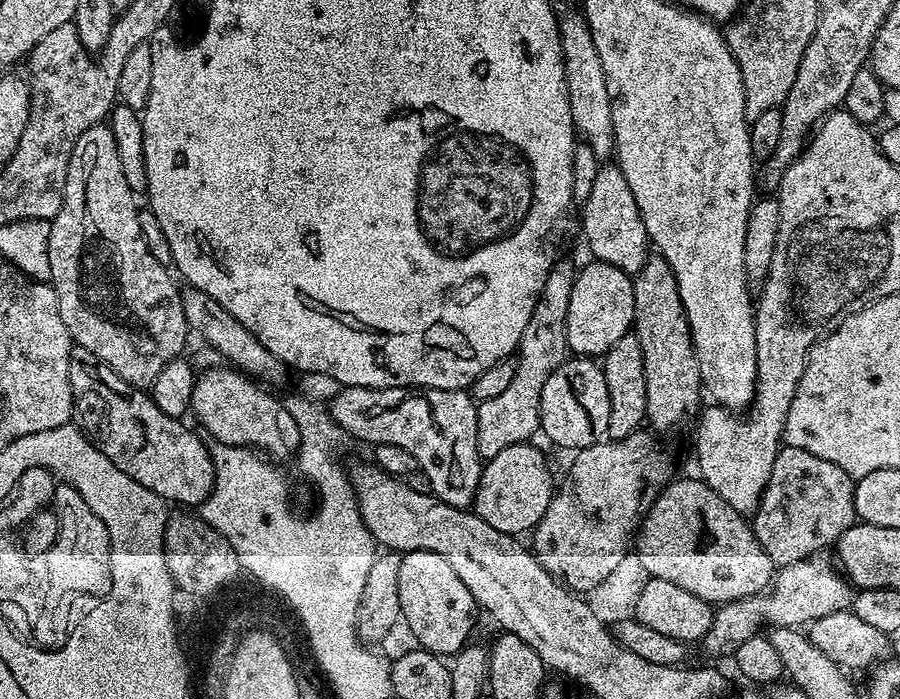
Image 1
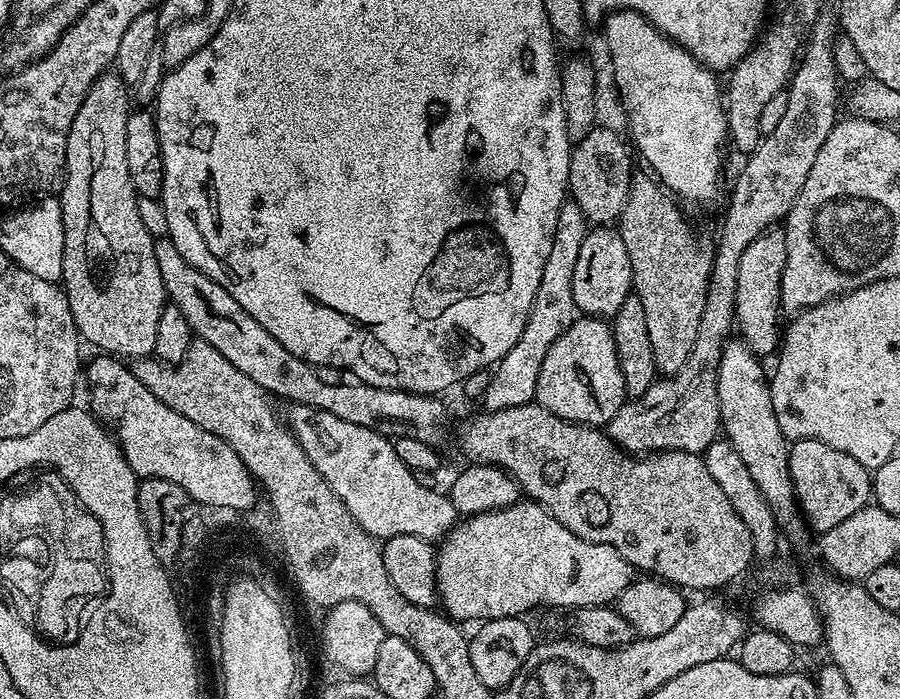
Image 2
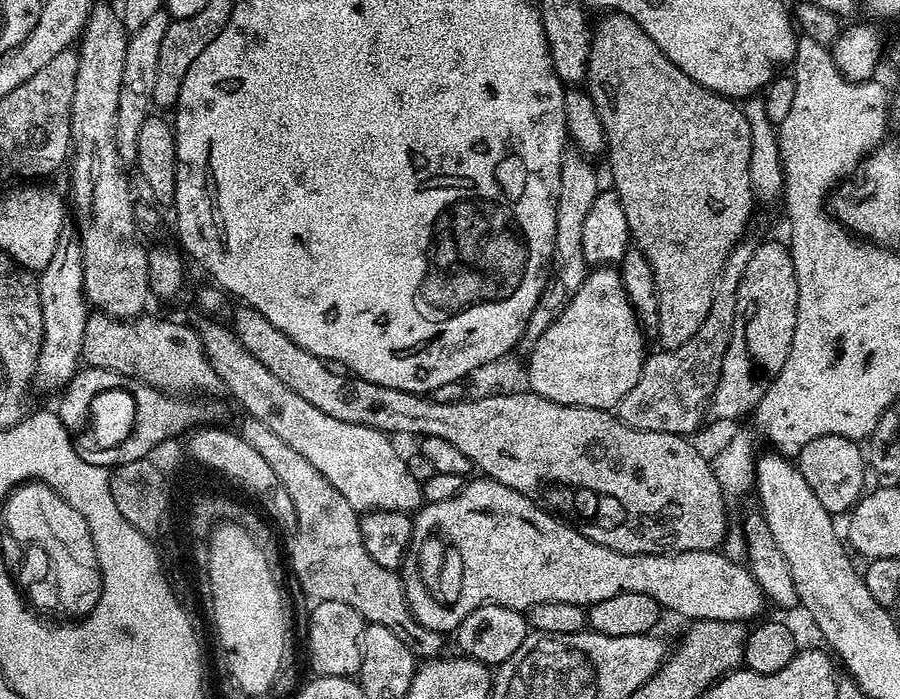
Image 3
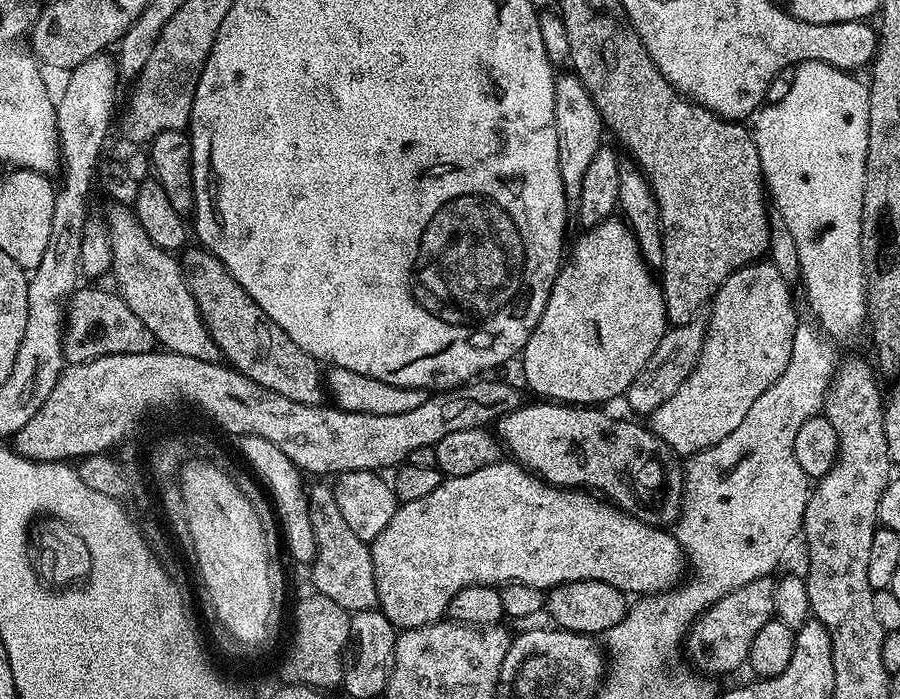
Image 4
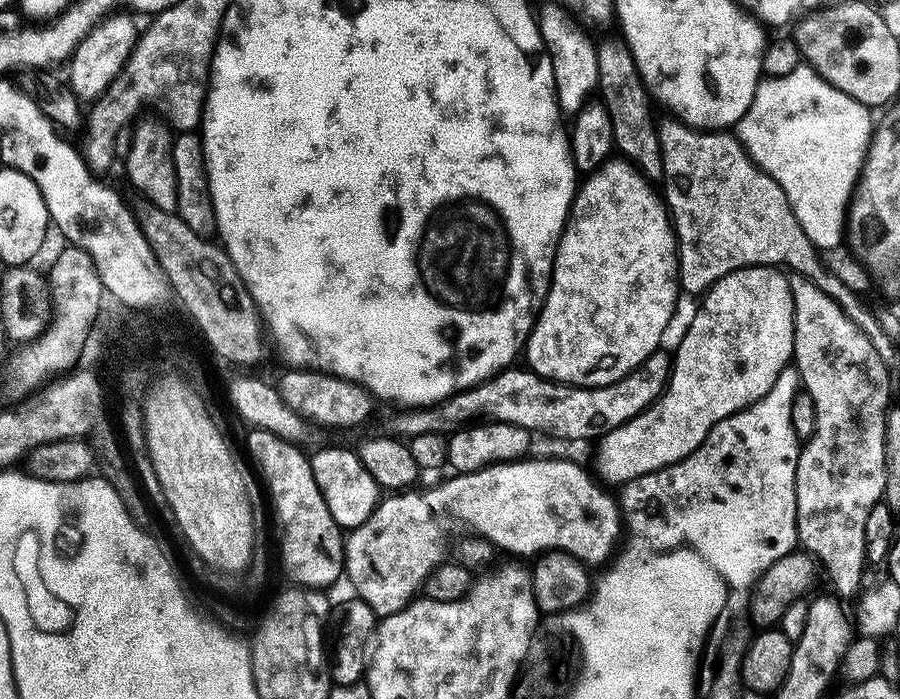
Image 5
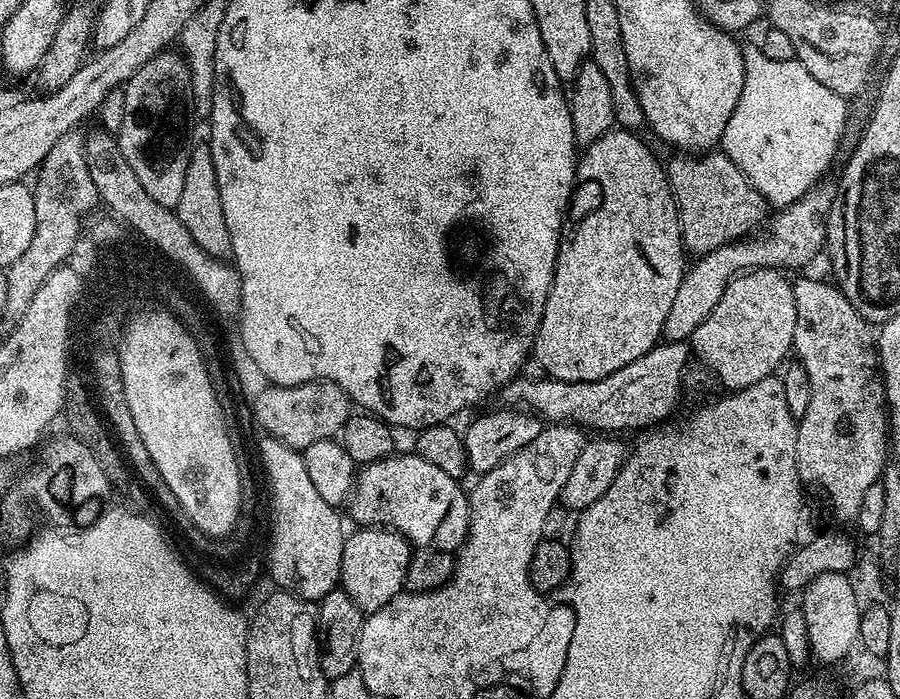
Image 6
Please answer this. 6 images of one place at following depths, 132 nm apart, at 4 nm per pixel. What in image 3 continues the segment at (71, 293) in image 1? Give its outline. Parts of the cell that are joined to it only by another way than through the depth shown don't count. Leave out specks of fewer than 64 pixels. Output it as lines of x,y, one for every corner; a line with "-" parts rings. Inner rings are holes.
93,3
88,20
84,23
84,30
80,33
78,41
78,51
80,58
78,62
78,79
74,81
74,102
72,103
72,149
70,152
70,169
72,168
72,200
70,196
70,208
76,211
74,223
76,231
80,234
80,245
82,246
82,266
84,267
84,296
89,305
97,312
104,312
107,316
116,316
119,320
133,319
145,311
144,308
150,301
148,290
148,248
140,245
141,237
138,235
136,226
136,204
132,200
132,192
128,189
128,176
122,169
118,150
115,144
115,115
118,114
118,94
122,87
122,70
125,65
126,48
129,40
129,31
124,26
120,13
115,7
108,4

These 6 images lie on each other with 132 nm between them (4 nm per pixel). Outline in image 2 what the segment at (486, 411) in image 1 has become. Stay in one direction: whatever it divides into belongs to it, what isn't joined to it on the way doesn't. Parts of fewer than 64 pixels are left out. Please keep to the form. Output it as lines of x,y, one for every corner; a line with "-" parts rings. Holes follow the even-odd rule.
566,202
558,214
558,226
554,230
554,246
550,246
546,266
542,266
542,282
538,282
538,294
534,294
526,326
522,326
518,342
514,342
514,346
506,350
506,354
499,364
495,365
489,378
489,385
486,386
482,397
483,407
487,411
506,410
510,406
522,406
535,401
538,374
542,370
542,361
546,358
546,353
578,319
574,302
574,266
578,263
582,238
586,238
588,231
590,225
584,217
583,210
575,202

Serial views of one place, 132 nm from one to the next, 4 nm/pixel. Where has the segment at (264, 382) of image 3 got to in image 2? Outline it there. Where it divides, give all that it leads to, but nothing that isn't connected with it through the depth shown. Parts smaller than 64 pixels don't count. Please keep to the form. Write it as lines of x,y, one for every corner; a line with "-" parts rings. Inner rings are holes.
305,404
287,405
288,429
298,438
306,458
314,462
314,470
326,478
330,490
342,498
346,510
377,541
383,542
398,534
414,534
429,542
439,541
458,522
456,507
443,491
418,483
414,472
398,458
395,443
381,432
366,426
354,426
330,414

